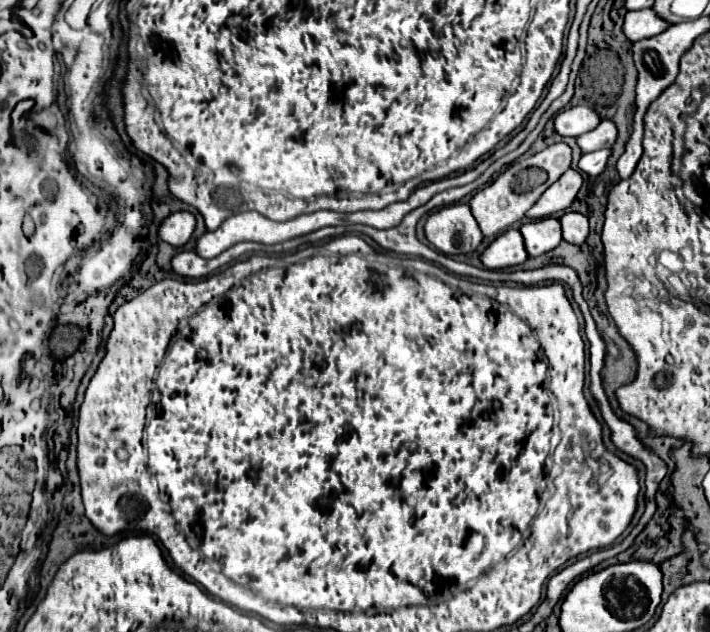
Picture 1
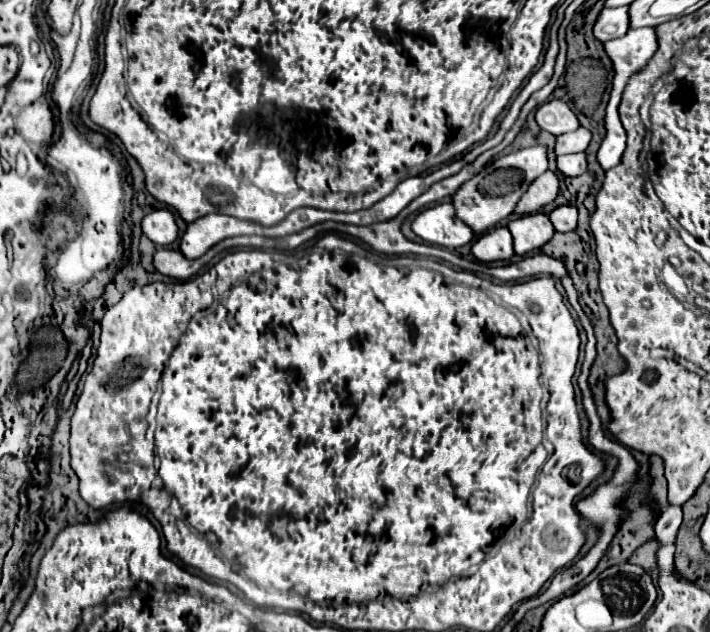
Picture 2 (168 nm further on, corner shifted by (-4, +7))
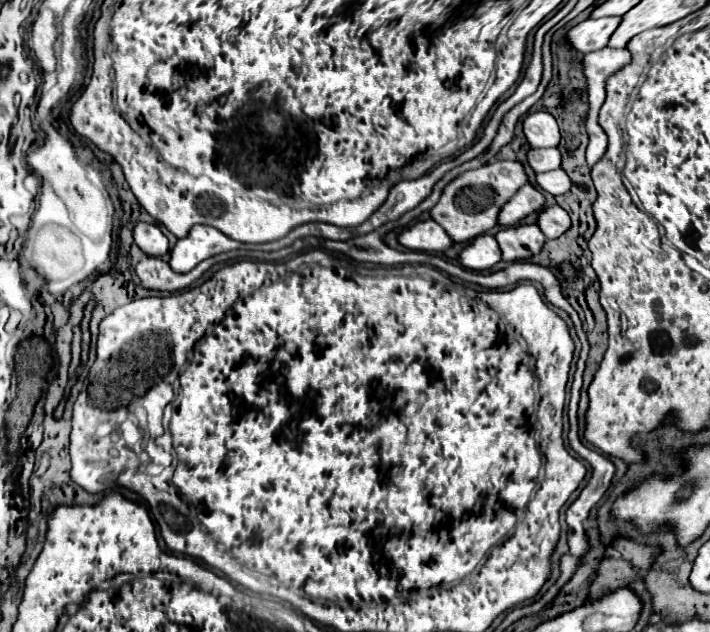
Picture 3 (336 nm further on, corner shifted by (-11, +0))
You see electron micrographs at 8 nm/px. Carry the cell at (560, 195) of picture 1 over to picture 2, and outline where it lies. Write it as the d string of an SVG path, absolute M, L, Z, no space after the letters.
M557 172L541 174L537 180L533 180L533 184L529 184L525 196L521 196L521 200L517 202L515 214L533 214L541 206L553 202L557 198L559 184L561 184L561 178Z

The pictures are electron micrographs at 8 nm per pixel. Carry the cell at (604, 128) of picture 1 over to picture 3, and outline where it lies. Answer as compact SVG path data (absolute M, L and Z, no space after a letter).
M550 147L550 149L532 149L528 151L528 165L536 171L552 171L562 167L562 153L558 147Z

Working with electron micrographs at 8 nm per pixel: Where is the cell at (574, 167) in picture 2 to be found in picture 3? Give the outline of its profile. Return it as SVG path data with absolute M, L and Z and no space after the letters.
M556 169L556 171L546 171L546 173L538 173L536 175L536 183L540 189L544 189L550 195L564 195L572 189L572 179L564 169Z

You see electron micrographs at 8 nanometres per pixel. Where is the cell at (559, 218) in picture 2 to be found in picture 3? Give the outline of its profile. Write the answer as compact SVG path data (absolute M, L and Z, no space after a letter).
M554 205L554 207L544 207L544 211L538 217L538 225L542 227L542 231L548 239L556 239L556 237L564 235L572 223L570 223L568 213L562 207Z

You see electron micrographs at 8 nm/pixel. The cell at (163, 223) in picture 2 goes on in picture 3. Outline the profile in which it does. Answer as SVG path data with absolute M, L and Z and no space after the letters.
M138 223L134 227L134 241L136 245L140 245L140 249L148 255L154 257L164 257L170 247L168 247L168 239L166 235L160 231L158 225L150 225L150 223Z

